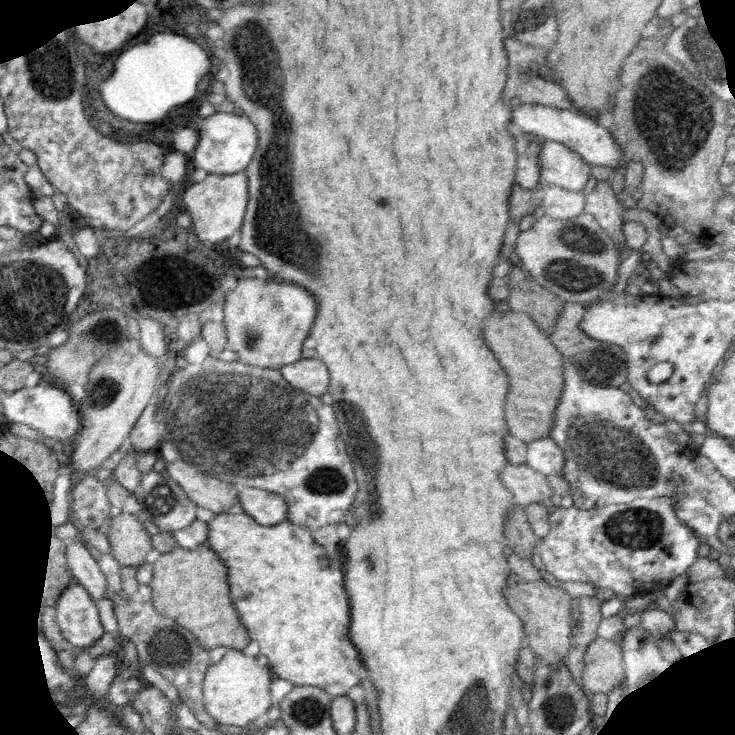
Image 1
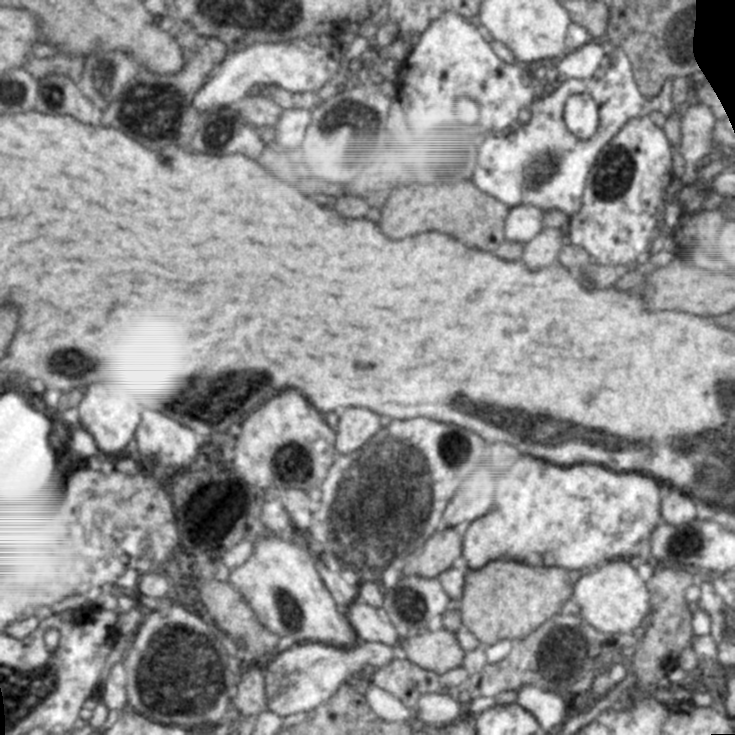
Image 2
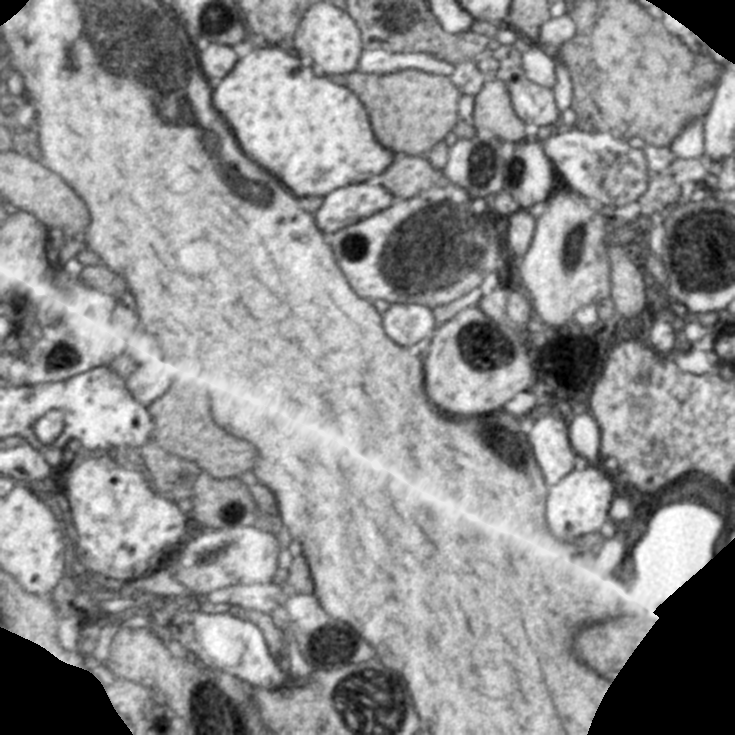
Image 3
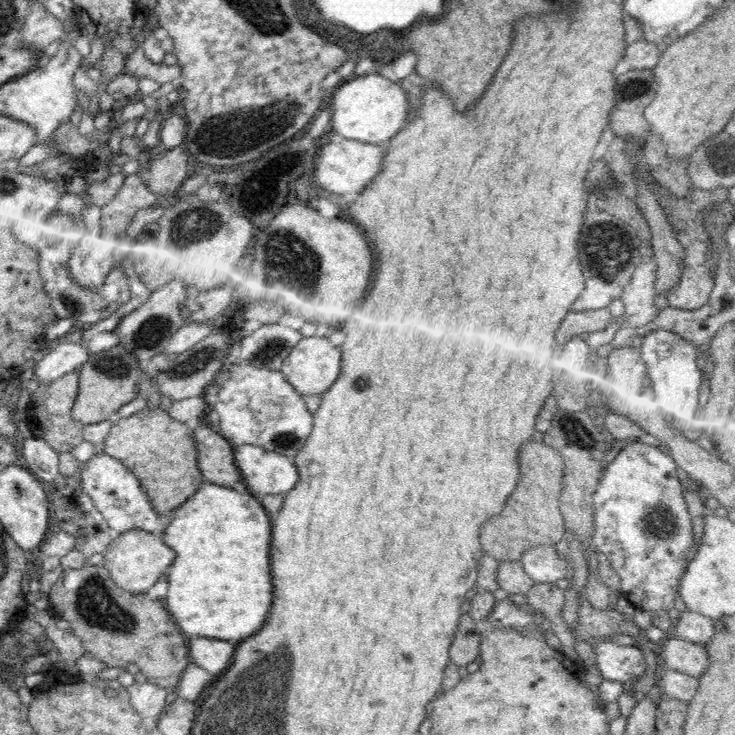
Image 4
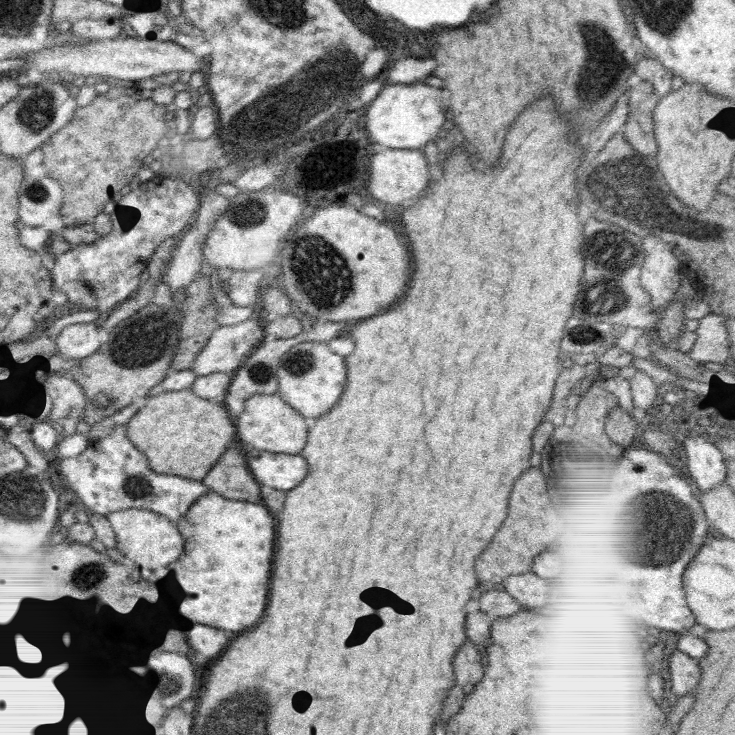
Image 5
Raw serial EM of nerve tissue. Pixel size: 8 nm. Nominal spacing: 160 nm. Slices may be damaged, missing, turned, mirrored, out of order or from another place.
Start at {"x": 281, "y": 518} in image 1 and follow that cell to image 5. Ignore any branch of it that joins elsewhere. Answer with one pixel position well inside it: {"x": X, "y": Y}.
{"x": 284, "y": 472}

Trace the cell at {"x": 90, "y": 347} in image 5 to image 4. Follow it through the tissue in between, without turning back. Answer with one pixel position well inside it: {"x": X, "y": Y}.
{"x": 74, "y": 351}

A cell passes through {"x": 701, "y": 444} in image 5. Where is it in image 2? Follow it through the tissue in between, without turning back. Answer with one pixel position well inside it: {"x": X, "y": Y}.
{"x": 295, "y": 64}

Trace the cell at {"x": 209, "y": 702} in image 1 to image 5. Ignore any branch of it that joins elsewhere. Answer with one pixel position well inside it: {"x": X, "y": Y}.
{"x": 151, "y": 541}

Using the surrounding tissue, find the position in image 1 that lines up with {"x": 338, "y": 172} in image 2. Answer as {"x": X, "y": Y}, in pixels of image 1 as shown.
{"x": 541, "y": 272}

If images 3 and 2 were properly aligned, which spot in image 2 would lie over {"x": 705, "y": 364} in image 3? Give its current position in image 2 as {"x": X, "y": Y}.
{"x": 105, "y": 590}

